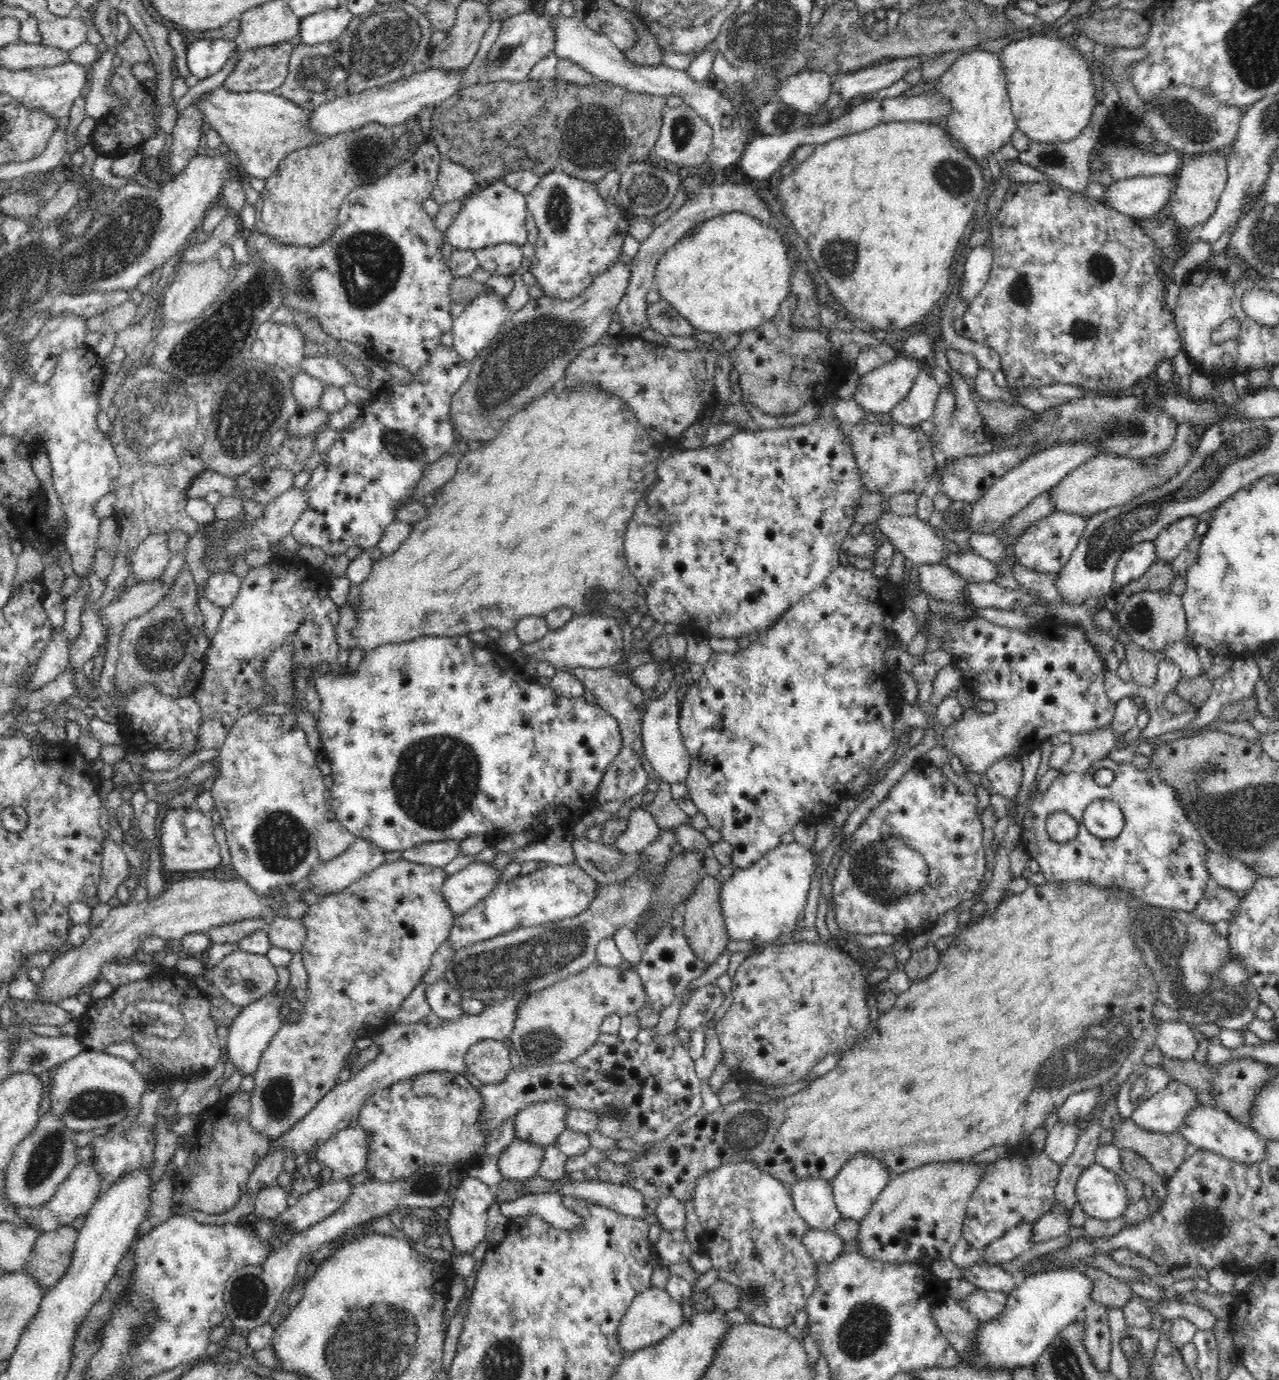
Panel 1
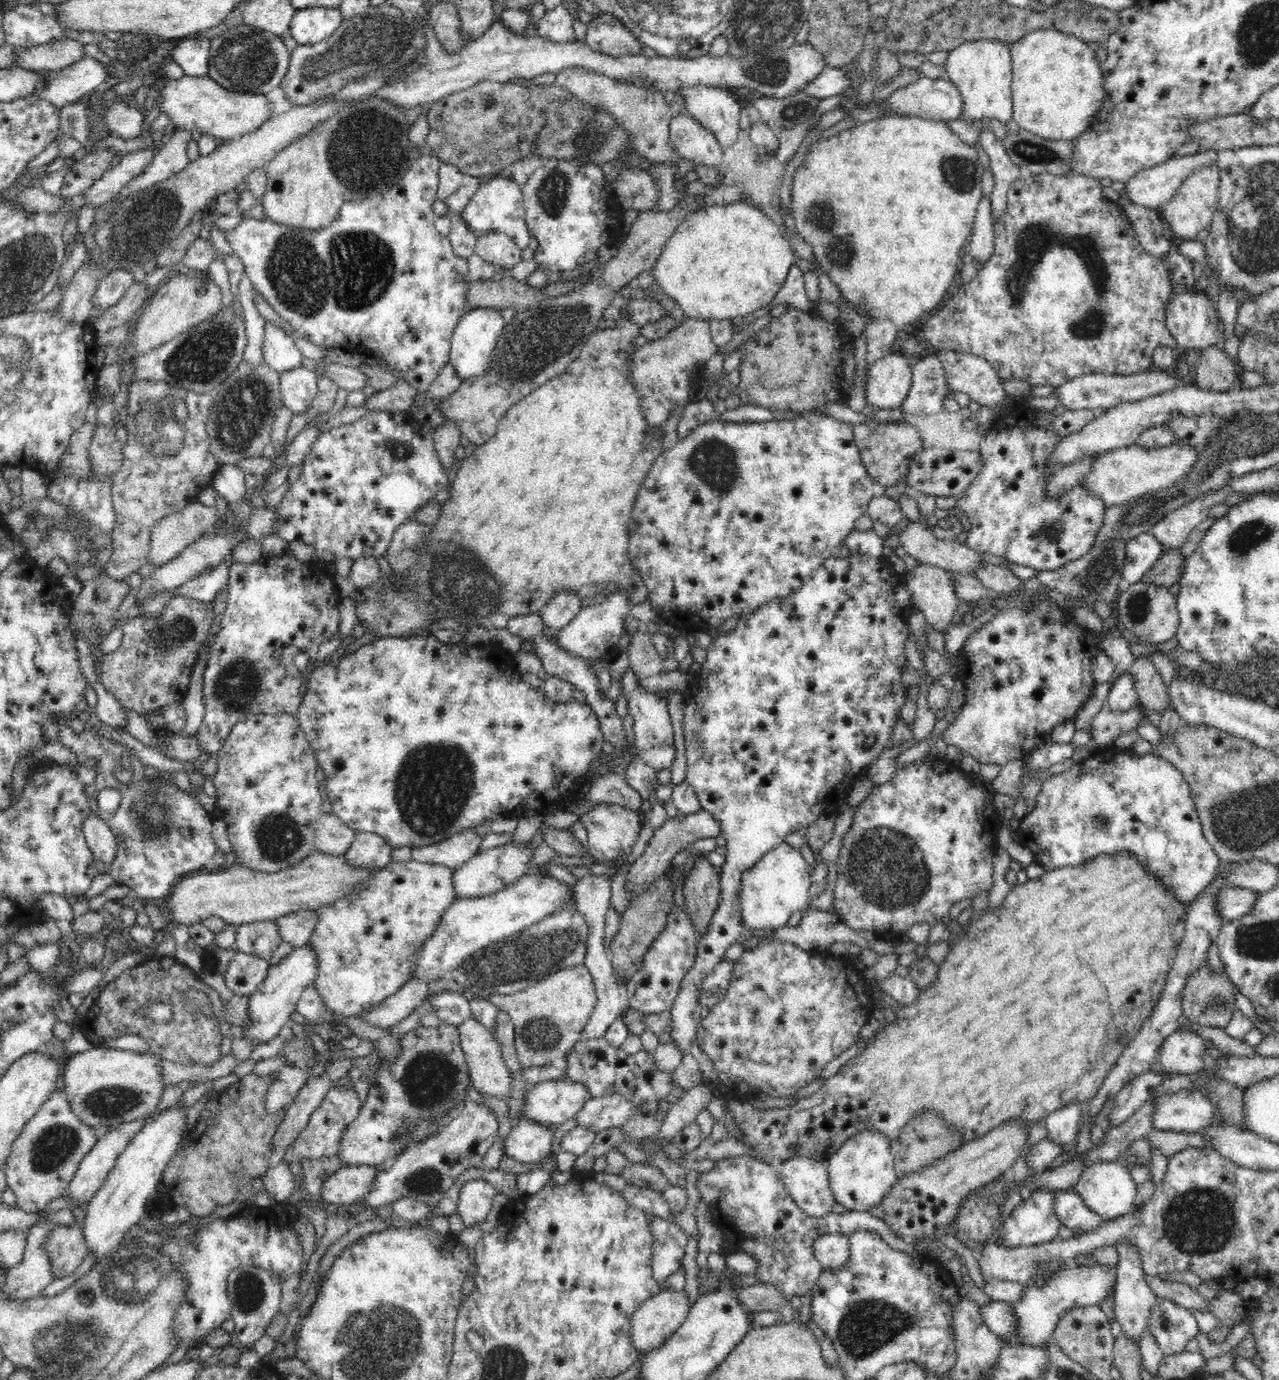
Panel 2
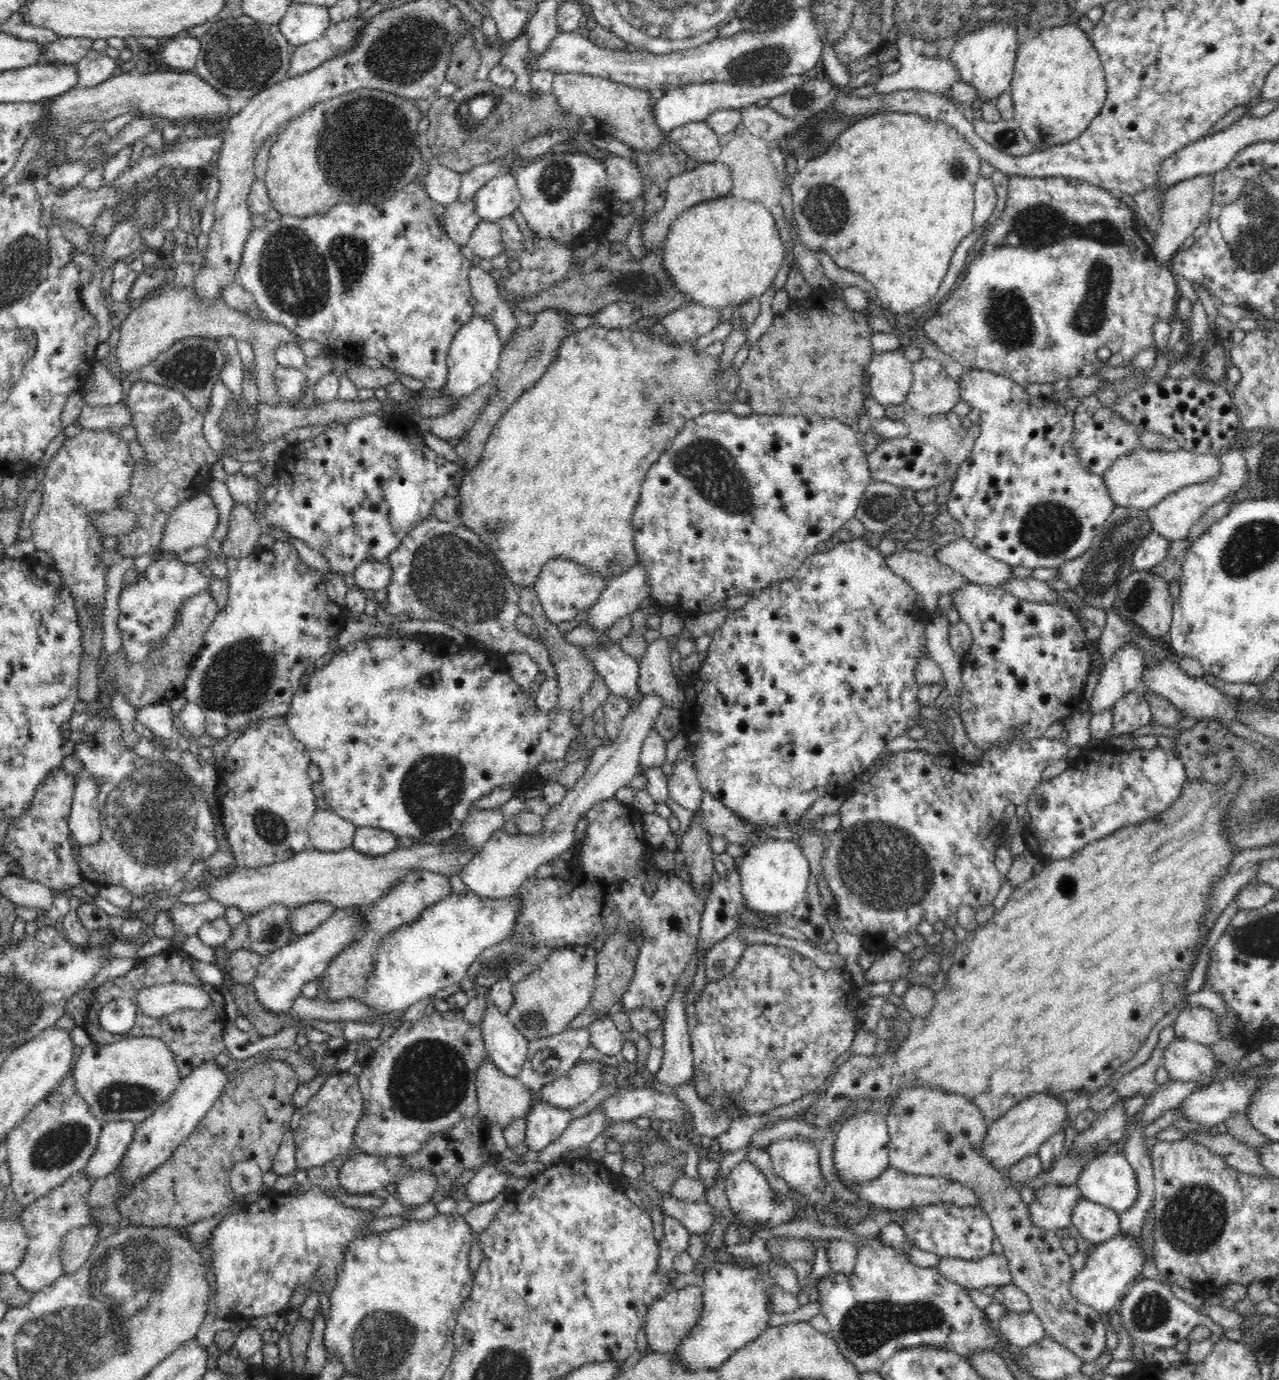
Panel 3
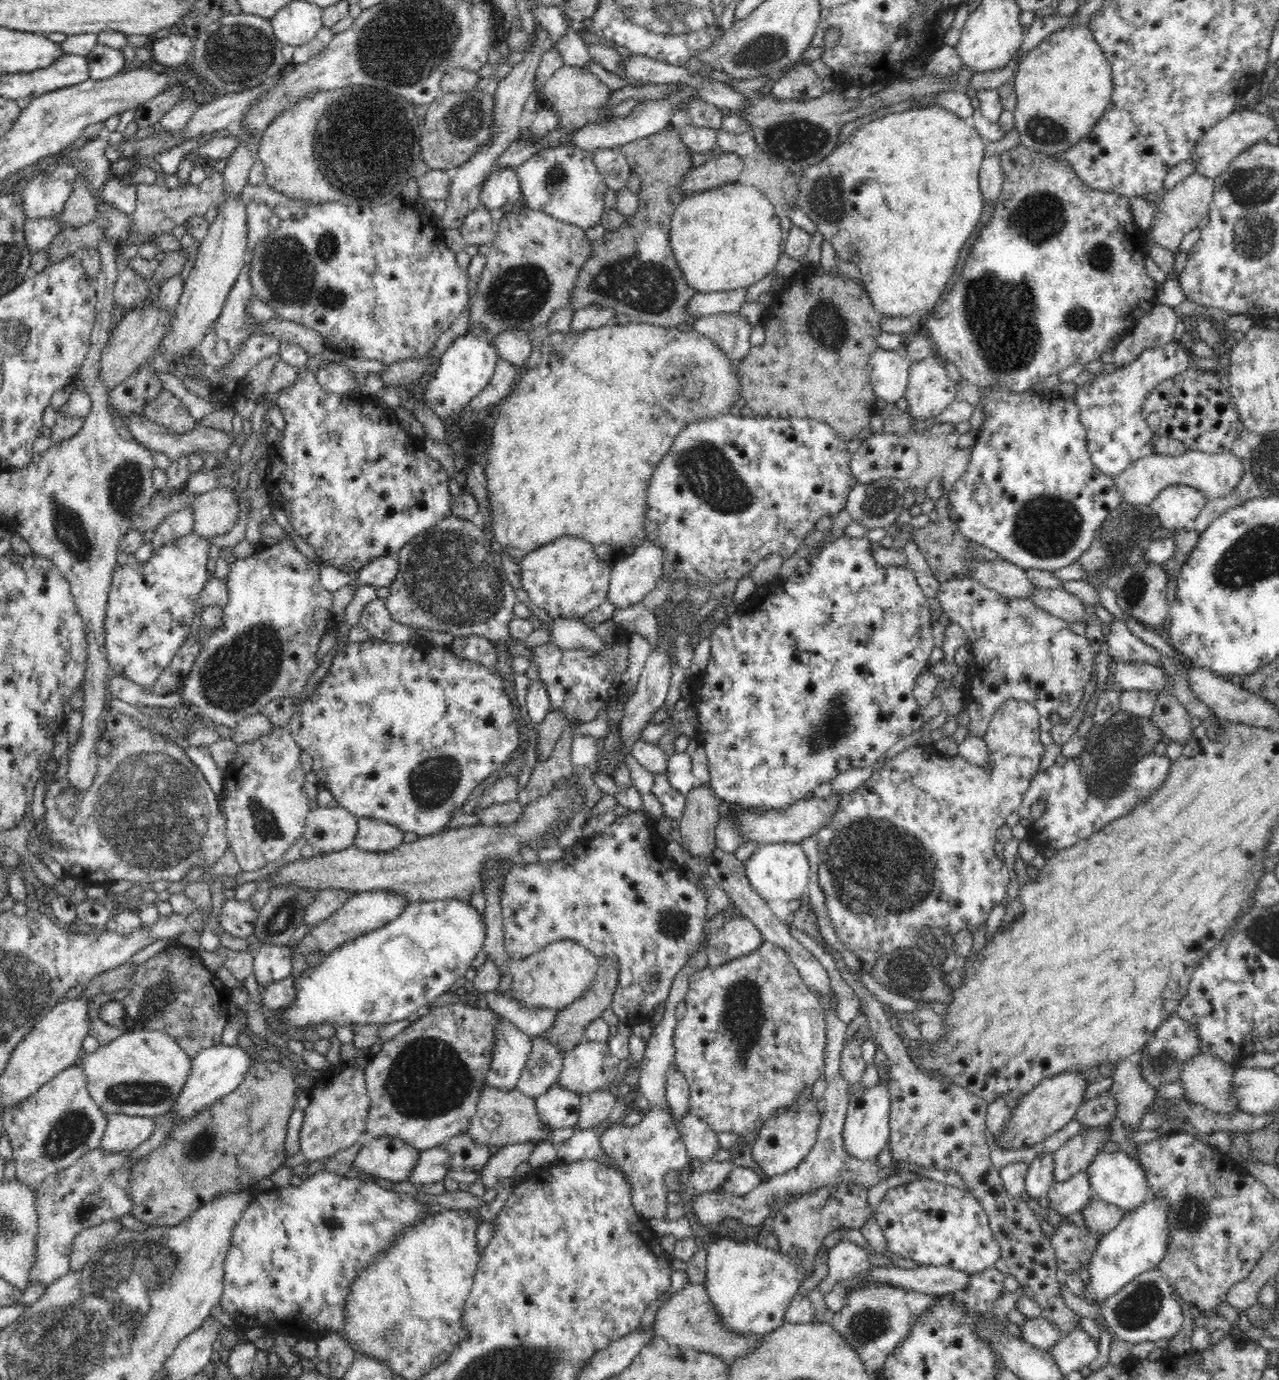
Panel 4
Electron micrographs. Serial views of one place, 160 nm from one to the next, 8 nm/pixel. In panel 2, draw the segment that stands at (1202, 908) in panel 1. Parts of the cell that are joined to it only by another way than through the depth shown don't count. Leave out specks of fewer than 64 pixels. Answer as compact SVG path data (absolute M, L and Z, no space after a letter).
M1224 888L1217 899L1218 915L1224 922L1239 919L1255 906L1258 894L1248 888Z

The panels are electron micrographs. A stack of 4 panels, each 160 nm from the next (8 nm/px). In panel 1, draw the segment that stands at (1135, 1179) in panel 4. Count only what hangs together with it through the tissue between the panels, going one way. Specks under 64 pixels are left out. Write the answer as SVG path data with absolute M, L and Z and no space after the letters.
M1096 1161L1088 1165L1077 1180L1075 1192L1085 1216L1107 1221L1125 1215L1130 1197L1123 1179Z

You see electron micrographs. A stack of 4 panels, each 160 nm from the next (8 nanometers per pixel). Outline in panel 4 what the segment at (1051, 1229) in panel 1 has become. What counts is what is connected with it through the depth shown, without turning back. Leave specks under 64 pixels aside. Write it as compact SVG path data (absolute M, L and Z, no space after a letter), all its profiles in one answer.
M1092 1198L1082 1213L1086 1227L1104 1235L1116 1228L1127 1212L1102 1199Z

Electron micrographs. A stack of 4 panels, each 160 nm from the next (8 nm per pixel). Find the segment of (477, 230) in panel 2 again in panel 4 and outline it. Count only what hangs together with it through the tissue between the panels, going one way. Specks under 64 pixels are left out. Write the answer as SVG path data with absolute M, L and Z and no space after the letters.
M502 167L487 176L481 190L481 203L490 211L504 204L516 204L521 197L520 179L516 169Z

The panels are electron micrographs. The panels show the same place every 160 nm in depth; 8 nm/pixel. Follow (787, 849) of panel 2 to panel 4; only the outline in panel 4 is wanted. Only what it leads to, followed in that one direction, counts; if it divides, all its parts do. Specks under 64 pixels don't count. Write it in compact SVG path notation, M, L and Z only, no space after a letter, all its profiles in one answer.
M778 842L776 844L759 845L754 854L745 862L745 874L750 879L752 889L768 902L792 902L800 900L808 889L810 862L796 842Z

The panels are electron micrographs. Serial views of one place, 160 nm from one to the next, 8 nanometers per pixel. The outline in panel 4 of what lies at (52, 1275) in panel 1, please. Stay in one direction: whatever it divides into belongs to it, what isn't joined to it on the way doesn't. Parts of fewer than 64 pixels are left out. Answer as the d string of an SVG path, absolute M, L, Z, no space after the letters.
M108 1221L82 1230L74 1238L70 1250L70 1270L82 1270L102 1246L114 1240L124 1229L119 1221Z

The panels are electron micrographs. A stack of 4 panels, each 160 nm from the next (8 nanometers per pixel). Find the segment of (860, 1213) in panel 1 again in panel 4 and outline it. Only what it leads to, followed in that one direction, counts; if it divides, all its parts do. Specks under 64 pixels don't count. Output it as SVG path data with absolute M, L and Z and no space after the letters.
M880 1080L875 1087L862 1088L856 1090L854 1094L849 1096L849 1106L847 1109L847 1115L845 1118L845 1124L843 1128L843 1141L846 1151L852 1155L852 1157L864 1162L868 1158L877 1159L880 1151L889 1144L890 1134L890 1112L891 1112L891 1100L890 1093L888 1093L888 1087Z

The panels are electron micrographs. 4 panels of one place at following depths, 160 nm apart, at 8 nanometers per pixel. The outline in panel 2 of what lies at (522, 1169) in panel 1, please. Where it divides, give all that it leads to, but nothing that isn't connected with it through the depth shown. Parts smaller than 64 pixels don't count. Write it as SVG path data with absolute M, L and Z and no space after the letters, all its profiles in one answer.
M524 1116L504 1142L504 1154L518 1162L538 1162L550 1154L555 1128L540 1125Z

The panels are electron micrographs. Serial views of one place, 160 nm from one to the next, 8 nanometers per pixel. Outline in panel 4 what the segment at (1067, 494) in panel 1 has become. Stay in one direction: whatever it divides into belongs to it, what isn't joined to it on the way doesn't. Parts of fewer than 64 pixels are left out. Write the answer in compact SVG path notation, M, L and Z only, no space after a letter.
M1189 450L1182 456L1161 455L1156 452L1144 456L1136 460L1132 466L1126 467L1126 470L1114 480L1124 503L1150 505L1164 488L1178 484L1194 488L1208 501L1215 501L1233 494L1242 481L1242 474L1242 461L1231 450L1216 454Z

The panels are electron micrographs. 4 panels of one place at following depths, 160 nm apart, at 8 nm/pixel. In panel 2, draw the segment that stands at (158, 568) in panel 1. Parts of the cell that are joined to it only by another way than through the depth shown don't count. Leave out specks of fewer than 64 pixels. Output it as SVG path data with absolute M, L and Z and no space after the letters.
M192 500L182 510L165 516L156 523L150 536L148 562L154 568L174 560L189 544L208 533L218 519L216 507Z

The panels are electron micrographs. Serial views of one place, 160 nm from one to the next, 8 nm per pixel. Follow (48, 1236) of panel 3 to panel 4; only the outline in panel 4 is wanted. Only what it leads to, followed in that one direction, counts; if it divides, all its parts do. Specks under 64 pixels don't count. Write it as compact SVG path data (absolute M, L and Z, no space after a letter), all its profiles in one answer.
M102 1147L84 1153L72 1166L47 1176L35 1190L36 1214L38 1215L38 1240L36 1240L36 1262L30 1270L29 1281L38 1281L46 1286L70 1272L70 1250L74 1238L87 1228L108 1221L118 1221L130 1214L132 1199L128 1197L128 1184L134 1161L130 1155L108 1151Z

